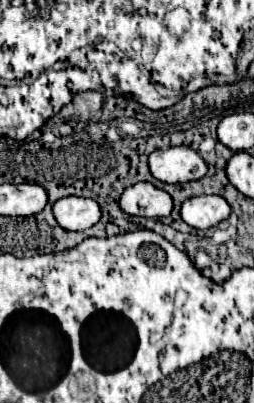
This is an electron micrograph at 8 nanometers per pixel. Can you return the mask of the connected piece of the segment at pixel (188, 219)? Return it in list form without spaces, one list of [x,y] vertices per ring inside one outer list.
[[[219,195],[191,197],[181,205],[181,219],[195,229],[211,229],[231,215],[231,207]]]

